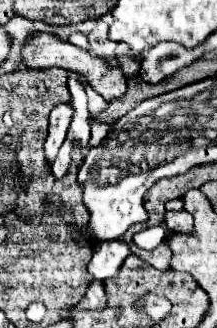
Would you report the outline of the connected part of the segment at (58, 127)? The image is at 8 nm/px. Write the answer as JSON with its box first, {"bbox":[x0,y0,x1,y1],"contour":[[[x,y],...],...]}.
{"bbox":[45,104,73,162],"contour":[[[57,104],[57,108],[53,108],[53,112],[49,116],[49,136],[45,142],[45,154],[47,154],[49,162],[53,162],[61,144],[65,142],[71,118],[73,118],[73,106],[71,104]]]}

